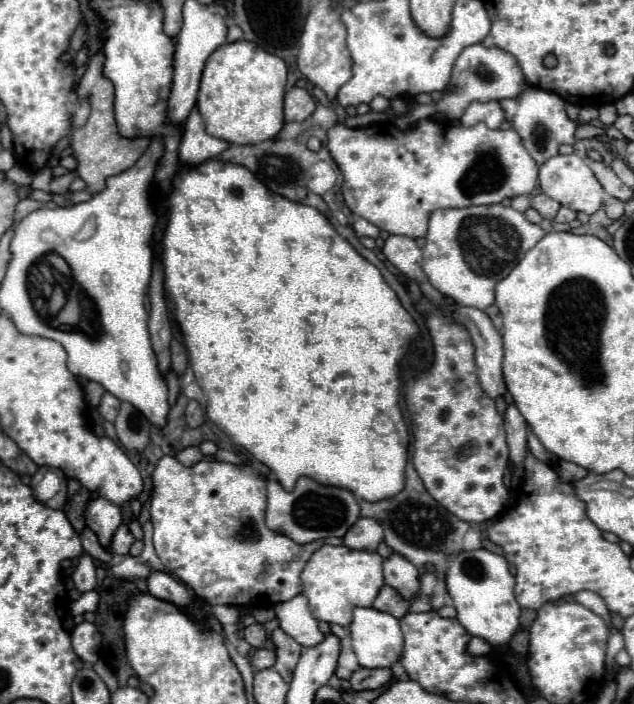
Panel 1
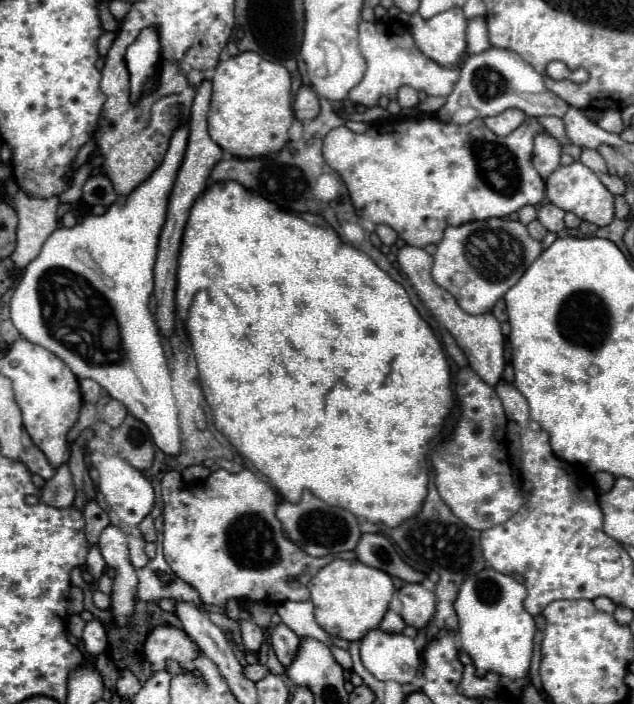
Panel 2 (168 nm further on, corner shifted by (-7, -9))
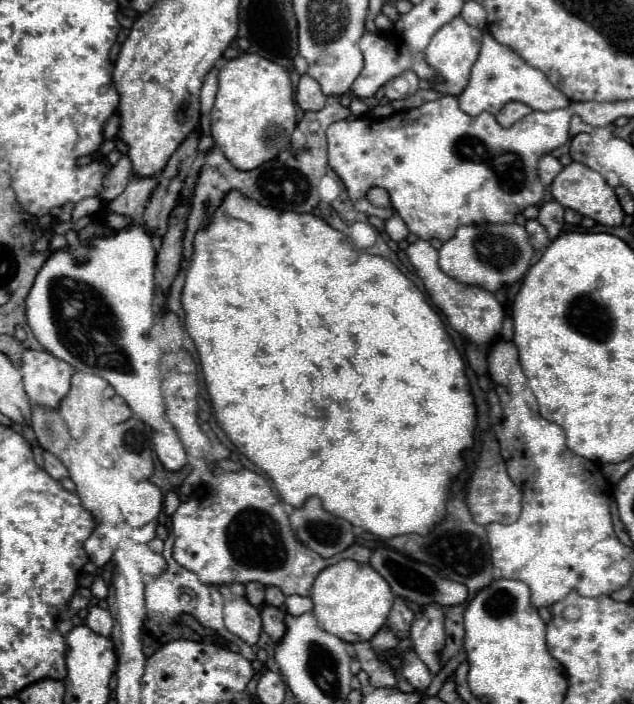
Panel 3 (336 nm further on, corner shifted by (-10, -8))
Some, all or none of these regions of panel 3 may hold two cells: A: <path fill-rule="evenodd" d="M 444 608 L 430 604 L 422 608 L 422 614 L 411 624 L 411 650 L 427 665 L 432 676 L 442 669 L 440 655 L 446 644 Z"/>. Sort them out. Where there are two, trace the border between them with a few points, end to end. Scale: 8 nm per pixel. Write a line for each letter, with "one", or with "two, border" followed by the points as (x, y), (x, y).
A: one

